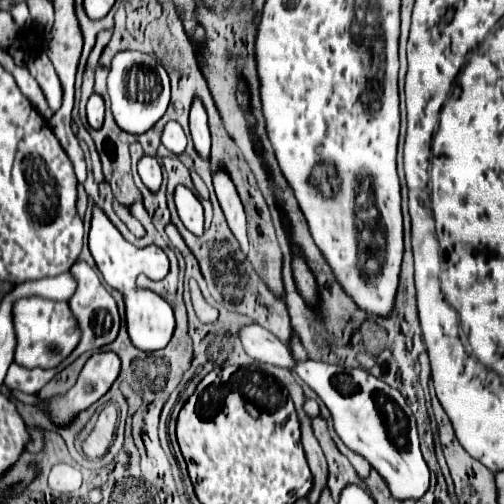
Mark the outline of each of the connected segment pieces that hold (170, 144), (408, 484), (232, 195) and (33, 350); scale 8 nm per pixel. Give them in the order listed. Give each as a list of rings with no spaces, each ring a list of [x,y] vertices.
[[[170,121],[170,123],[166,125],[166,129],[164,129],[164,133],[162,133],[162,145],[164,145],[166,149],[170,149],[172,153],[176,153],[176,155],[184,153],[186,145],[188,145],[188,137],[186,137],[184,129],[180,127],[180,123]]]
[[[260,325],[242,327],[240,339],[250,357],[262,363],[272,363],[296,371],[298,377],[304,379],[304,383],[316,391],[316,395],[330,409],[334,429],[340,439],[352,451],[358,451],[362,457],[366,457],[366,461],[386,479],[396,499],[418,499],[426,493],[430,483],[428,465],[424,463],[420,451],[414,415],[398,389],[392,389],[390,385],[386,385],[364,369],[346,369],[314,359],[298,361],[288,345],[284,345],[274,333]]]
[[[220,167],[214,173],[214,189],[220,201],[220,207],[226,215],[226,221],[232,229],[232,233],[238,237],[240,247],[244,253],[248,253],[248,237],[246,237],[246,215],[244,215],[244,207],[240,201],[240,195],[236,191],[236,185],[232,183],[228,171],[224,167]]]
[[[24,297],[22,301],[14,303],[14,333],[18,337],[14,361],[28,369],[50,369],[60,365],[62,359],[66,359],[80,341],[76,319],[68,303],[46,301],[42,297]]]

